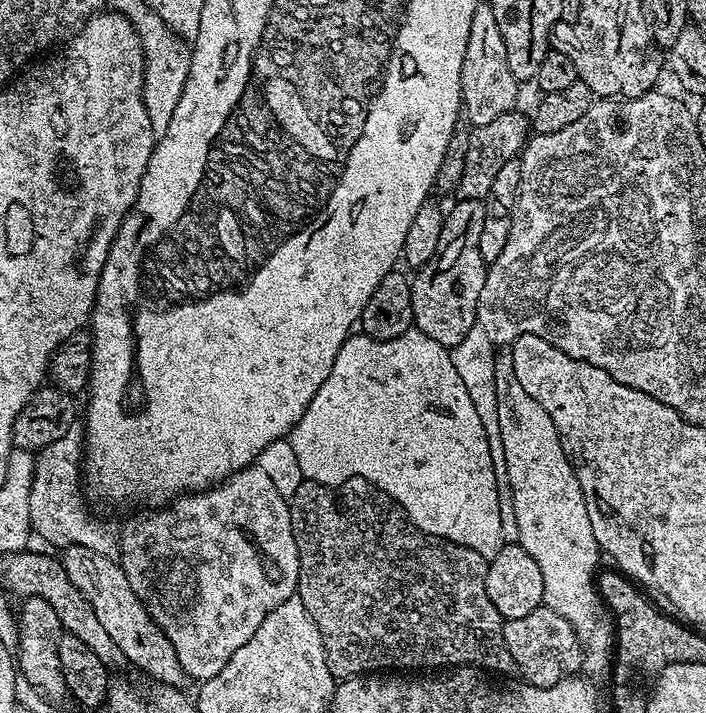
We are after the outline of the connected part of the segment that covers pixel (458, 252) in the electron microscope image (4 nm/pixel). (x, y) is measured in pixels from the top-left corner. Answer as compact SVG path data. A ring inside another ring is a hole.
M463 198L457 201L452 209L447 209L442 238L438 238L438 250L434 258L421 266L410 280L415 331L434 338L434 342L449 350L458 346L458 342L462 342L462 338L466 338L466 334L477 327L476 307L486 271L482 250L478 250L478 238L486 222L485 201Z

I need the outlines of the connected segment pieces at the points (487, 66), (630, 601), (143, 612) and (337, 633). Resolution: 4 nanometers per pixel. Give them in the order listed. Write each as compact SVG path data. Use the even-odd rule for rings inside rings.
M482 2L470 20L470 38L466 42L466 58L460 75L462 112L466 120L468 116L469 125L472 128L486 126L486 122L494 122L494 118L513 111L517 107L516 88L518 82L514 74L510 74L510 65L506 62L506 42L502 42L494 10Z
M616 570L611 571L599 573L598 591L600 599L614 617L614 660L624 660L624 664L640 664L640 668L663 669L665 613L659 607L648 612L653 601L644 597L645 593L629 577Z
M70 546L63 549L62 563L66 570L66 578L78 586L78 590L90 602L94 614L98 614L98 622L110 634L114 644L122 650L125 661L136 668L141 668L148 676L156 679L157 685L168 684L171 688L183 689L190 678L182 670L178 662L178 654L174 654L174 646L170 638L148 612L148 607L130 590L126 582L126 574L112 556L103 556L100 552L86 550L86 546Z
M357 476L341 484L319 484L313 480L304 480L302 486L298 486L298 491L290 497L288 509L290 526L294 530L294 542L298 546L296 595L300 597L302 606L306 606L306 614L314 618L318 634L322 634L326 662L330 666L330 674L337 681L349 680L351 676L361 674L376 674L381 670L444 670L449 666L471 666L493 674L492 672L511 673L515 669L514 658L510 658L510 650L506 650L504 619L498 614L498 610L494 610L490 594L486 594L488 561L482 558L482 554L478 554L478 550L458 546L446 538L438 538L416 528L407 514L386 493L378 490L366 478Z

